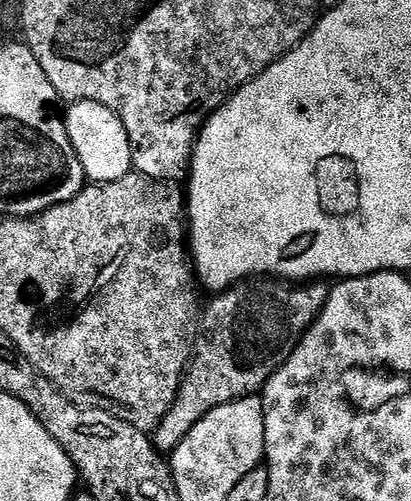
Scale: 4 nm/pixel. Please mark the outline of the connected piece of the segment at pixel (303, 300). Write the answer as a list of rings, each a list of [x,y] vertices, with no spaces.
[[[248,279],[212,296],[211,306],[208,309],[206,306],[201,317],[205,336],[195,346],[195,355],[169,415],[153,434],[156,449],[170,455],[209,411],[243,397],[254,397],[263,390],[269,378],[289,359],[307,329],[319,318],[328,292],[328,286],[319,279],[306,283]]]

